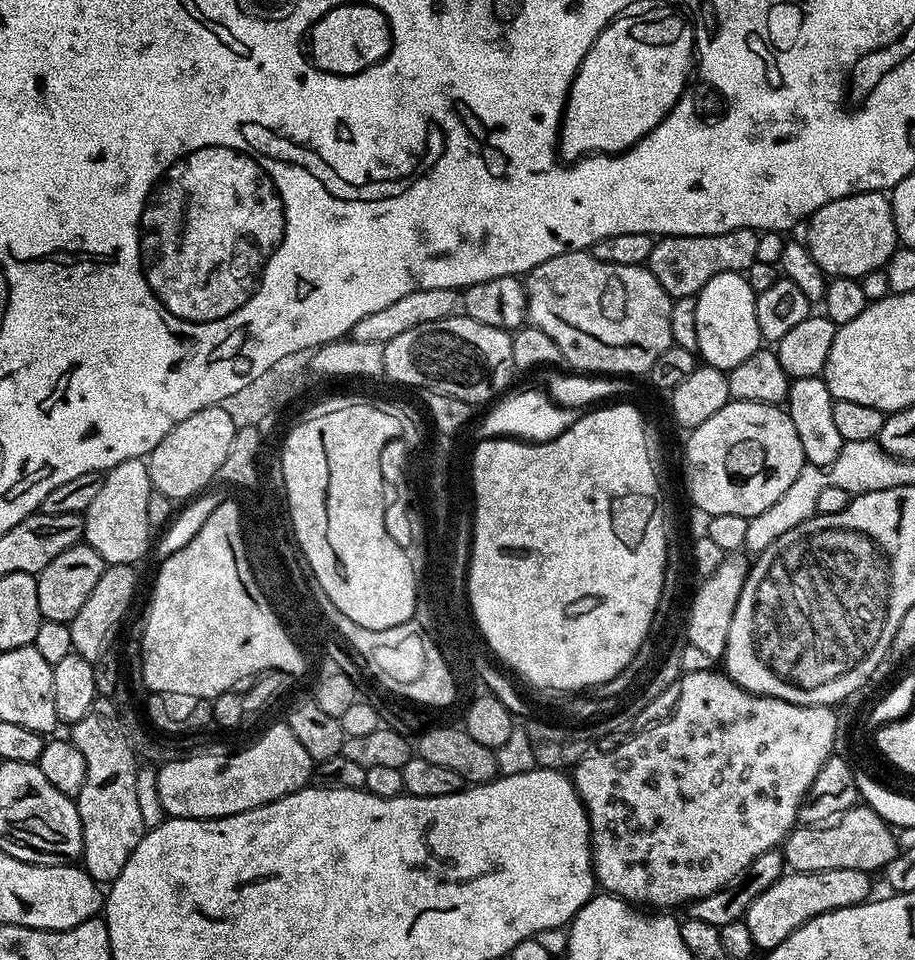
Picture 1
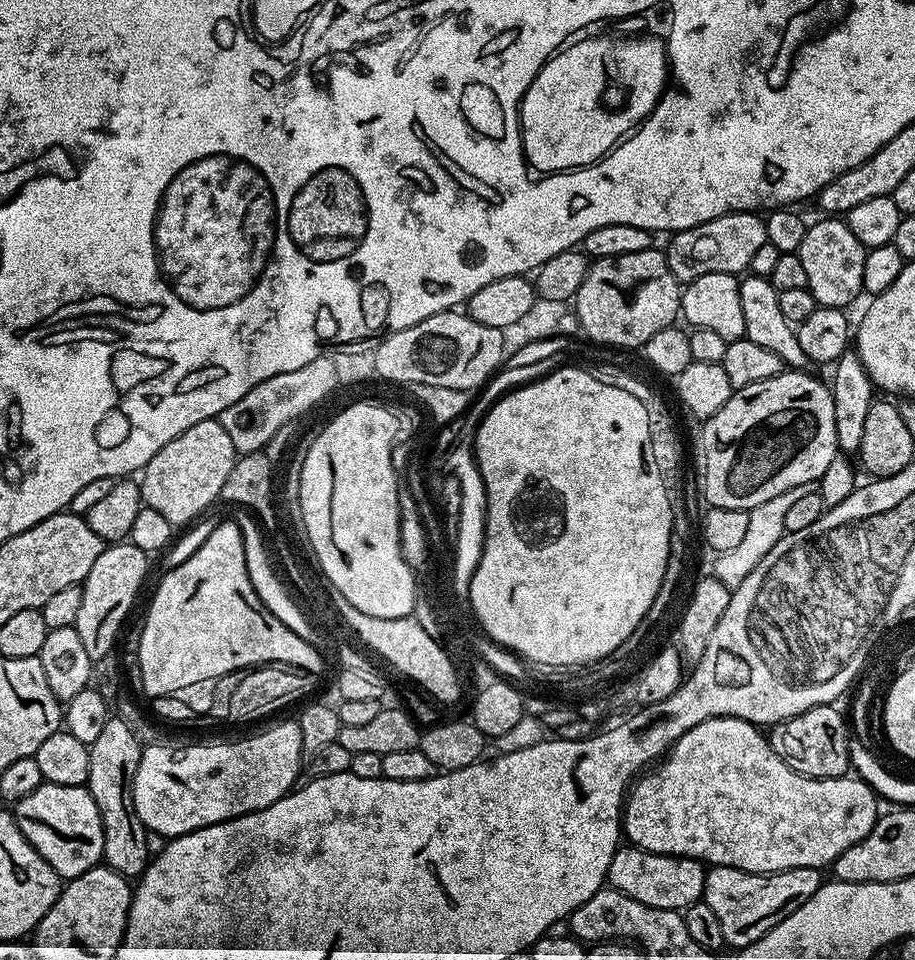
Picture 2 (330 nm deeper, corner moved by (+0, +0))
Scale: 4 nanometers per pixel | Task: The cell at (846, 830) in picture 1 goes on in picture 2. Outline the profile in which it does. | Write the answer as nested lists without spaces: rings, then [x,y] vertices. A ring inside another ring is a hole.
[[[716,716],[713,720],[702,722],[691,728],[686,734],[682,734],[682,738],[678,738],[678,742],[672,745],[667,755],[655,765],[655,768],[657,767],[656,772],[649,771],[644,774],[649,774],[649,776],[641,775],[631,785],[622,809],[622,832],[627,843],[633,848],[641,848],[654,854],[689,856],[690,859],[699,860],[708,866],[721,864],[747,872],[785,872],[795,868],[824,870],[827,869],[827,864],[828,867],[835,865],[836,859],[842,854],[842,850],[850,850],[850,846],[854,846],[854,842],[862,842],[862,838],[866,838],[866,834],[870,834],[870,830],[876,825],[878,819],[878,811],[876,812],[877,793],[873,792],[872,787],[865,780],[853,778],[848,774],[835,776],[829,780],[803,776],[801,772],[796,772],[790,766],[786,766],[786,762],[782,762],[782,758],[778,758],[778,754],[774,754],[769,737],[765,733],[763,736],[760,732],[763,731],[757,725],[745,720],[739,720],[733,716]]]

